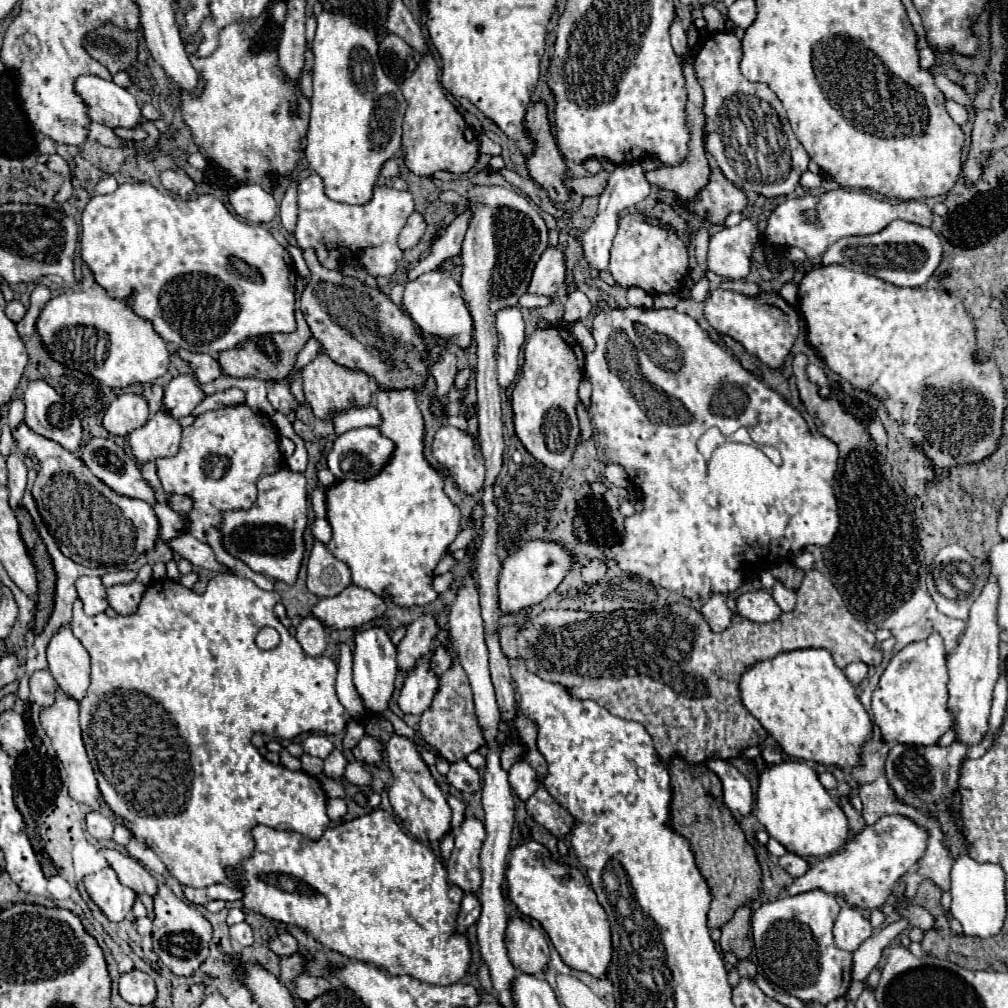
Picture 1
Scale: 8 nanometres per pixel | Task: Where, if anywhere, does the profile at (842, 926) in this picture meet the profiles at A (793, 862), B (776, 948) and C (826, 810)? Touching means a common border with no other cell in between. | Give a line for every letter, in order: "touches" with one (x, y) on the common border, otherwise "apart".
A: apart
B: touches (832, 933)
C: apart

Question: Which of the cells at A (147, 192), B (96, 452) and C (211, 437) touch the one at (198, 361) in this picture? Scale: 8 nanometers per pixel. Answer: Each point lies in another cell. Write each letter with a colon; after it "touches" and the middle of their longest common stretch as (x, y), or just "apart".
A: touches (197, 352)
B: apart
C: apart

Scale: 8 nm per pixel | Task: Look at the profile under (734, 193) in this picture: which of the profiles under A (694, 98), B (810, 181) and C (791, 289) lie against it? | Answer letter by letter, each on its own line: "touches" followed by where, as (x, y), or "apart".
A: touches (696, 193)
B: apart
C: apart

